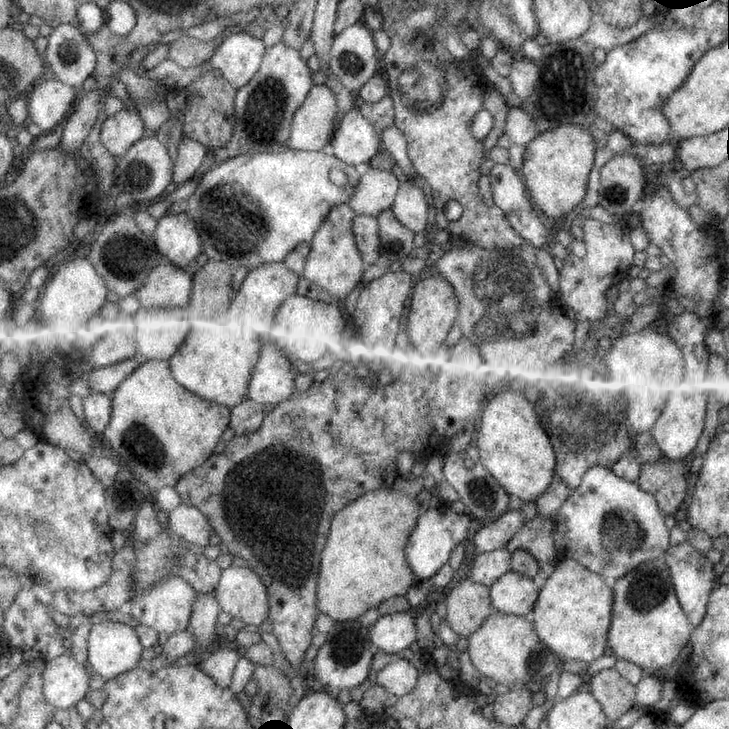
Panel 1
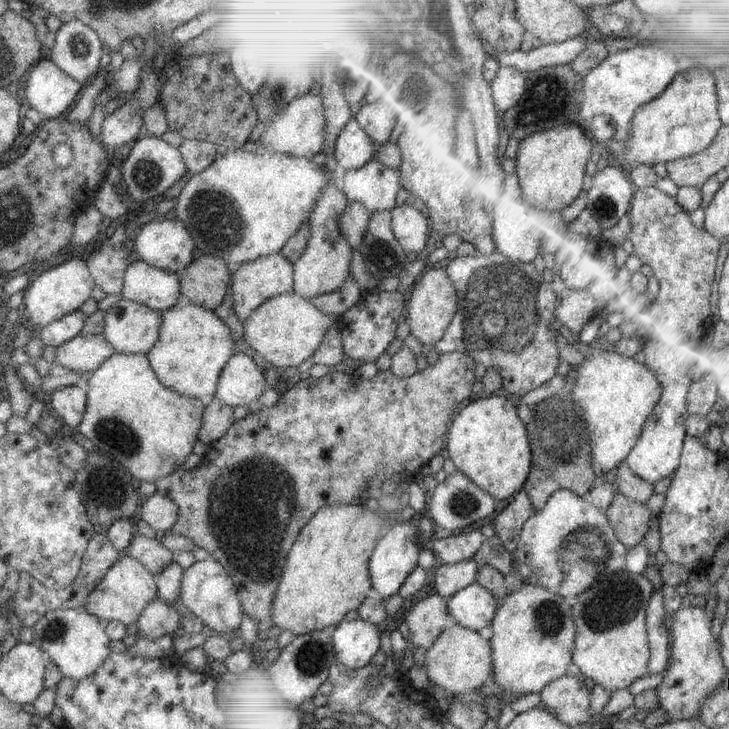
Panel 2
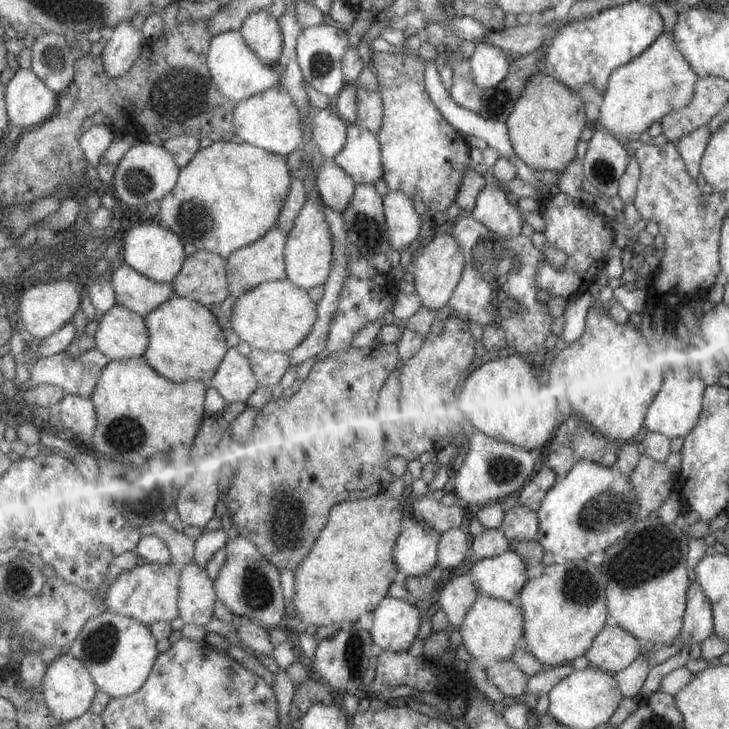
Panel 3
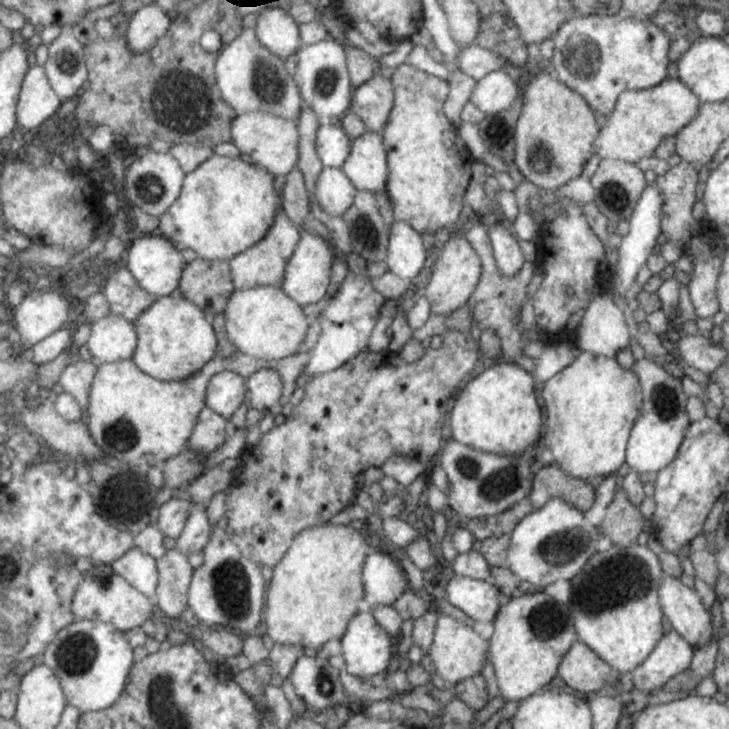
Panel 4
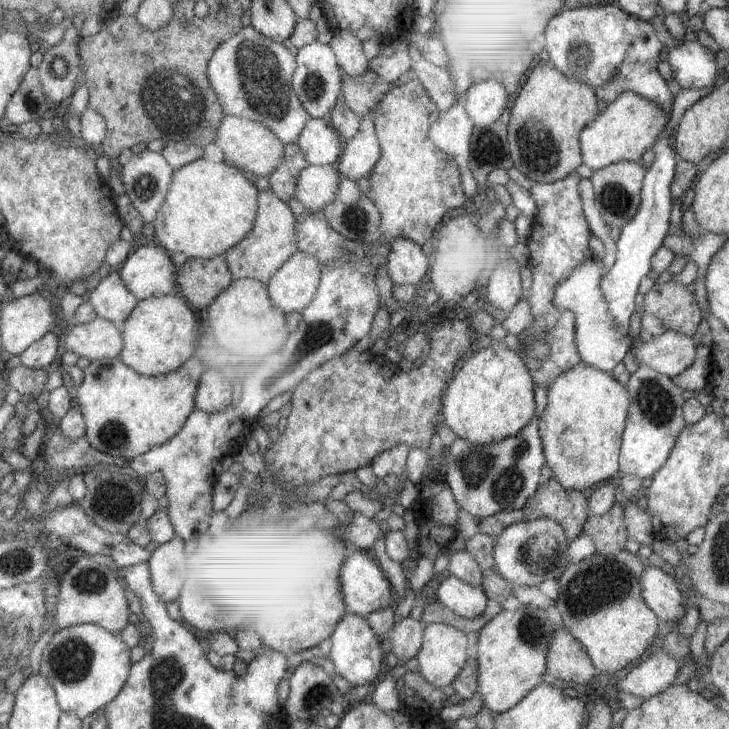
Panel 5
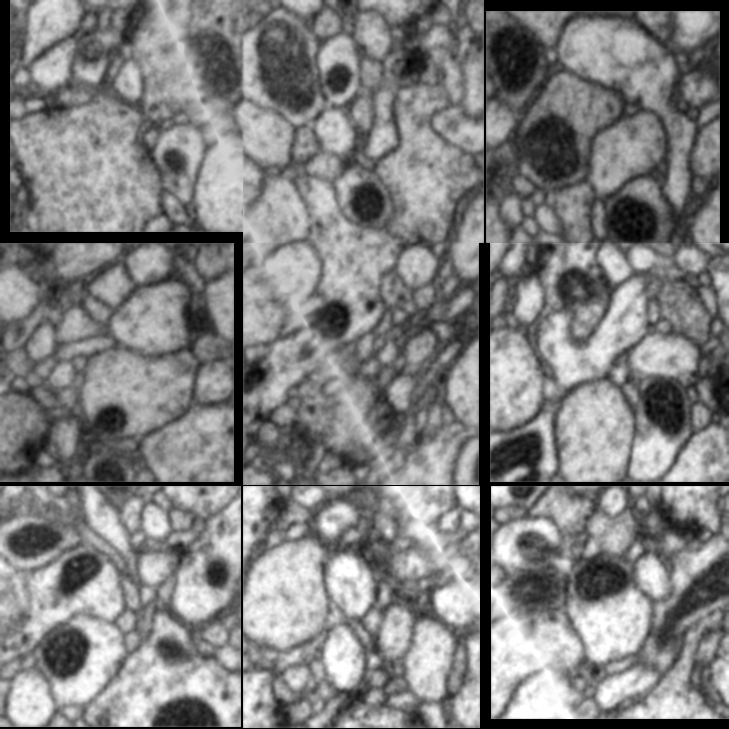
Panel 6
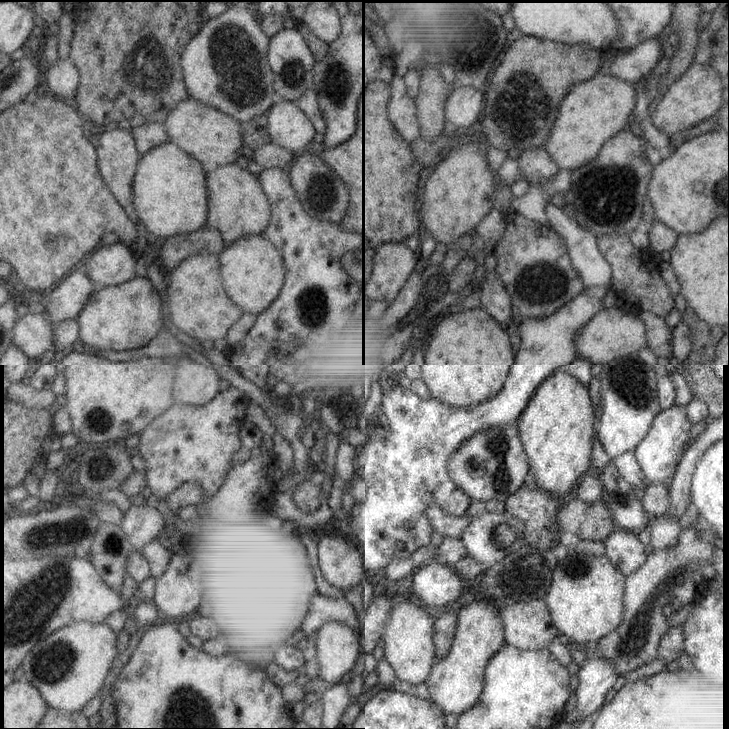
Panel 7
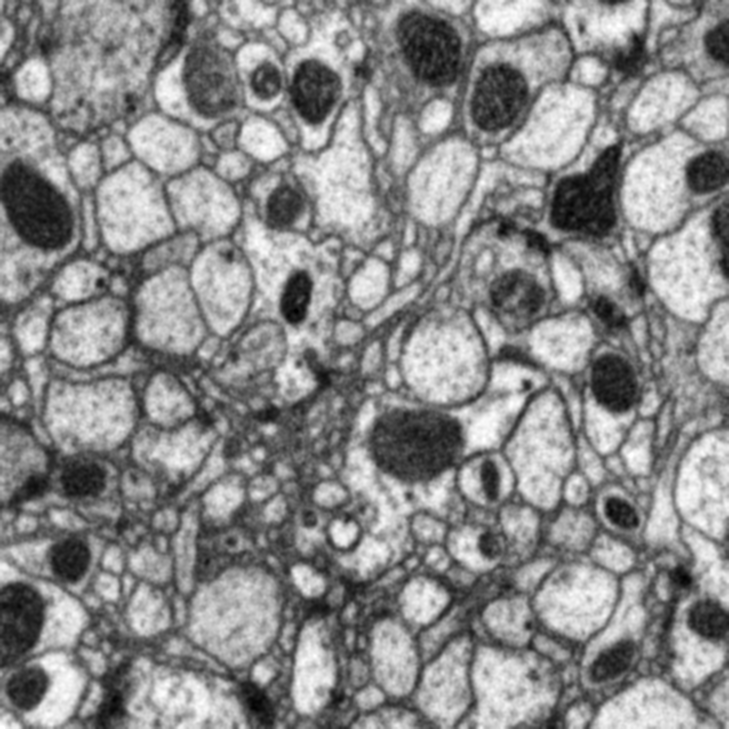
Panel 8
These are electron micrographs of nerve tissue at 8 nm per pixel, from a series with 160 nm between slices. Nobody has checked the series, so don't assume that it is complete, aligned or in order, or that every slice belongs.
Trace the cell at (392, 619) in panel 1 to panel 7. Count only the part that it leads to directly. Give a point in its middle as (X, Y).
(338, 647)

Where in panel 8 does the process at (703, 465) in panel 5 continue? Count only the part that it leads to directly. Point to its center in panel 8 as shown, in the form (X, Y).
(637, 453)

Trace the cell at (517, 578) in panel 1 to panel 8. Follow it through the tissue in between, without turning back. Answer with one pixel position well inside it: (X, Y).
(423, 598)

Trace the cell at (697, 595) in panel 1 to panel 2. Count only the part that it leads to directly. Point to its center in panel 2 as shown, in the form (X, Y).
(657, 619)

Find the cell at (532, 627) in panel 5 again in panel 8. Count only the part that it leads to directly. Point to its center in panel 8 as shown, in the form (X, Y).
(443, 696)

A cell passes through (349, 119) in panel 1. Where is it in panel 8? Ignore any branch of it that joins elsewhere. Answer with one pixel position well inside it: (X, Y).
(258, 137)

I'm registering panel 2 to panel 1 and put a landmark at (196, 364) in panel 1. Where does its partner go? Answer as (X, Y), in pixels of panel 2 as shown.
(179, 360)

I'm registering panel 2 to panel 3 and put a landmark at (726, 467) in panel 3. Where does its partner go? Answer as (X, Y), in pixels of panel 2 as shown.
(693, 522)

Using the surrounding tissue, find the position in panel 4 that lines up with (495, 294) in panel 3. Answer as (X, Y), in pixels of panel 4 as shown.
(502, 313)

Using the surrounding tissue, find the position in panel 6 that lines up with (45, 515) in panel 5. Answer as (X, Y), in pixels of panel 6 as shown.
(55, 497)

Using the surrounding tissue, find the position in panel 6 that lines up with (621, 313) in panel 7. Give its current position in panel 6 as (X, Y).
(650, 336)

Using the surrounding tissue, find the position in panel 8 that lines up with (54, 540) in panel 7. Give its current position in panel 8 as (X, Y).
(37, 560)

